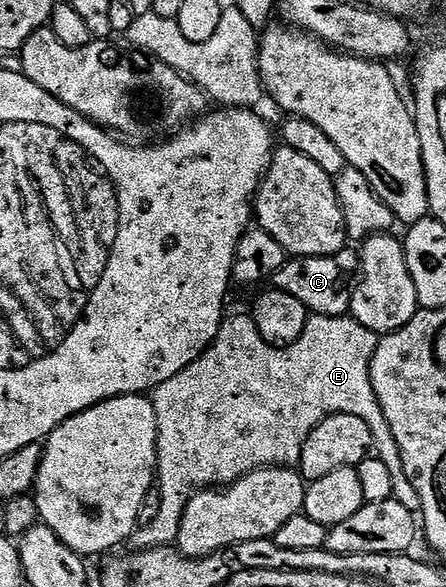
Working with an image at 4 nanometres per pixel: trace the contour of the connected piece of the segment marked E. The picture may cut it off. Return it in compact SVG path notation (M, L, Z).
M250 313L235 314L224 317L222 324L219 326L217 336L213 340L213 344L209 344L209 348L197 360L193 360L193 364L189 364L189 368L185 368L181 372L177 372L177 376L173 376L169 380L165 380L165 384L161 384L155 390L150 391L149 397L153 404L153 412L157 412L157 494L159 490L159 507L155 510L155 519L142 528L136 529L133 538L135 550L151 550L155 546L171 546L179 537L179 529L181 528L181 520L185 508L189 504L189 500L200 490L208 488L226 488L232 482L236 482L239 478L243 478L246 474L252 474L255 470L266 470L269 466L281 466L284 468L298 467L301 460L301 448L303 441L309 436L309 432L313 432L313 428L317 428L317 424L321 424L321 420L325 420L331 414L348 414L349 416L361 416L361 420L365 420L365 424L369 424L369 432L371 433L371 445L377 448L377 457L381 459L389 468L389 473L393 476L393 492L395 493L395 501L400 502L404 508L409 508L409 512L416 516L422 515L421 496L417 496L417 488L413 488L413 484L409 484L409 476L405 476L405 464L401 464L401 448L397 448L397 440L393 440L393 432L389 428L389 420L385 420L385 412L381 412L381 404L377 404L377 396L373 392L373 384L371 383L371 361L373 360L373 352L377 348L380 335L375 334L369 328L365 328L361 323L350 316L341 318L326 318L320 314L308 317L305 324L305 332L299 337L292 346L278 347L271 346L261 336L261 332L257 332L255 321L251 319Z

